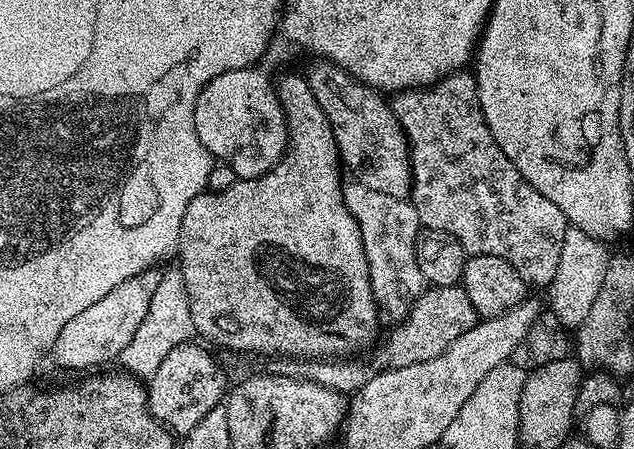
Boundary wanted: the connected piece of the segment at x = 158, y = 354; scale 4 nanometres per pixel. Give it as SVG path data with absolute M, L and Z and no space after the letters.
M164 275L158 284L154 297L150 300L150 309L138 327L134 337L120 352L119 364L137 379L151 379L158 371L162 359L174 351L176 345L187 345L193 340L196 328L194 319L190 319L190 299L186 295L186 283L179 275Z

